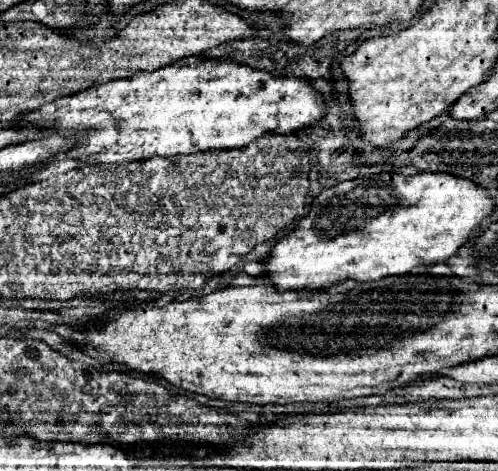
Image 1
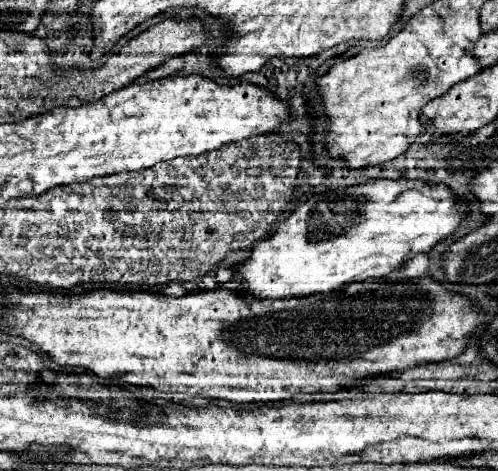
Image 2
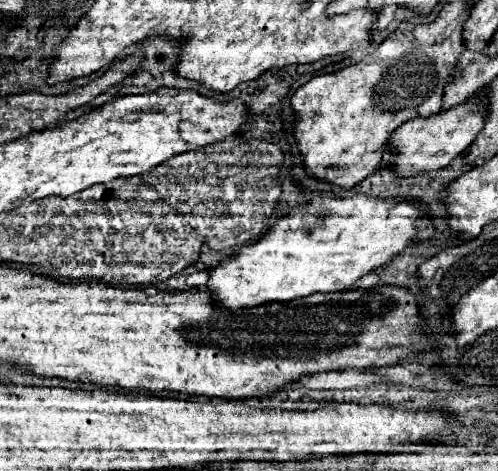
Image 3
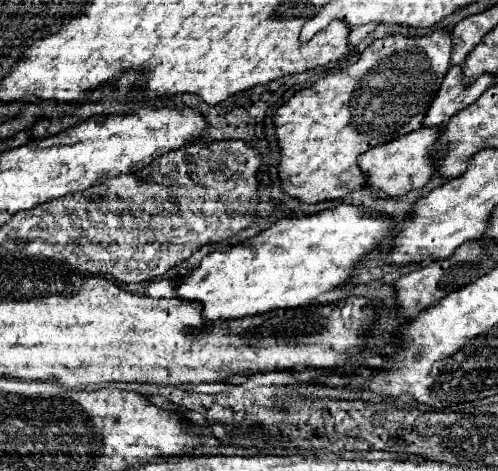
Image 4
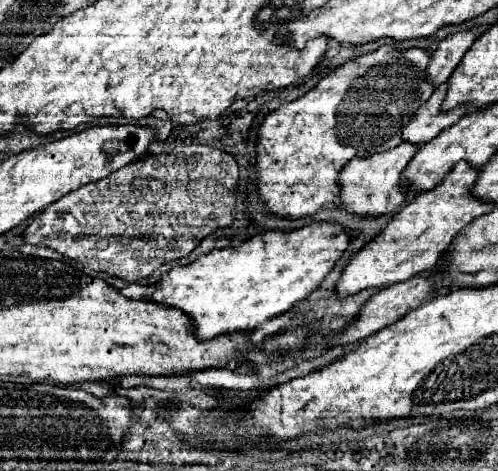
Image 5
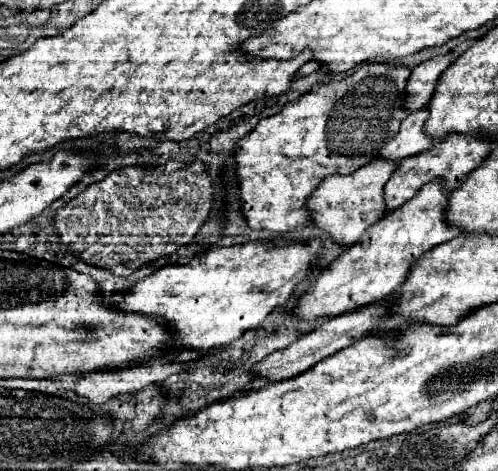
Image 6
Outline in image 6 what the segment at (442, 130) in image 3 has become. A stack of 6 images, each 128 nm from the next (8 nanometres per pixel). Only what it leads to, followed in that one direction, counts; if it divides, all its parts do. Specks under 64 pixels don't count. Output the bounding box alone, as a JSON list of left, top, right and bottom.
[306,160,396,246]

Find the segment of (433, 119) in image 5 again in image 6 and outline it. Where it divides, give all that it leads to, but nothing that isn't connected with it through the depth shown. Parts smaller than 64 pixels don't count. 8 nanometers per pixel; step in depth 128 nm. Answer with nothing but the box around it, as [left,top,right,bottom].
[376,108,434,162]

